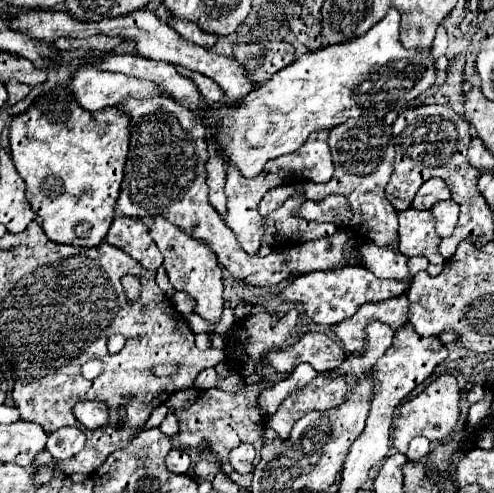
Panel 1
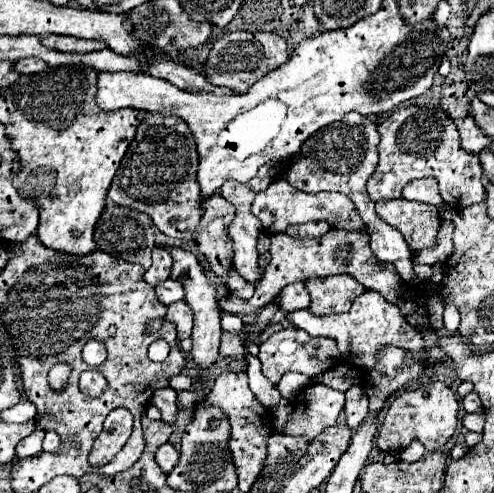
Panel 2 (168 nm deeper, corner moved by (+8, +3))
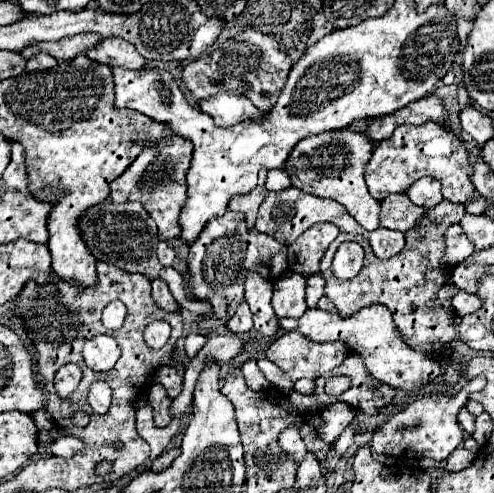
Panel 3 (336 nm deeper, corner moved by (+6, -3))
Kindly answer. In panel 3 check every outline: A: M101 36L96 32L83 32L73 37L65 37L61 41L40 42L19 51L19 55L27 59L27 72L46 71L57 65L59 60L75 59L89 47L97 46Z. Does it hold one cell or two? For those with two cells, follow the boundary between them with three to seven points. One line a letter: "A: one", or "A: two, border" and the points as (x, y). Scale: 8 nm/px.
A: two, border (27, 60), (39, 51), (44, 51), (58, 60)

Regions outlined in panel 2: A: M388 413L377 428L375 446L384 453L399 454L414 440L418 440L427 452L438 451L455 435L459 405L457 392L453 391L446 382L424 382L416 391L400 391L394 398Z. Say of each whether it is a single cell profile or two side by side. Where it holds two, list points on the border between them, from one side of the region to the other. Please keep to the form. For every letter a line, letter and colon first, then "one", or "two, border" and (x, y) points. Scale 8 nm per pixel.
A: one

